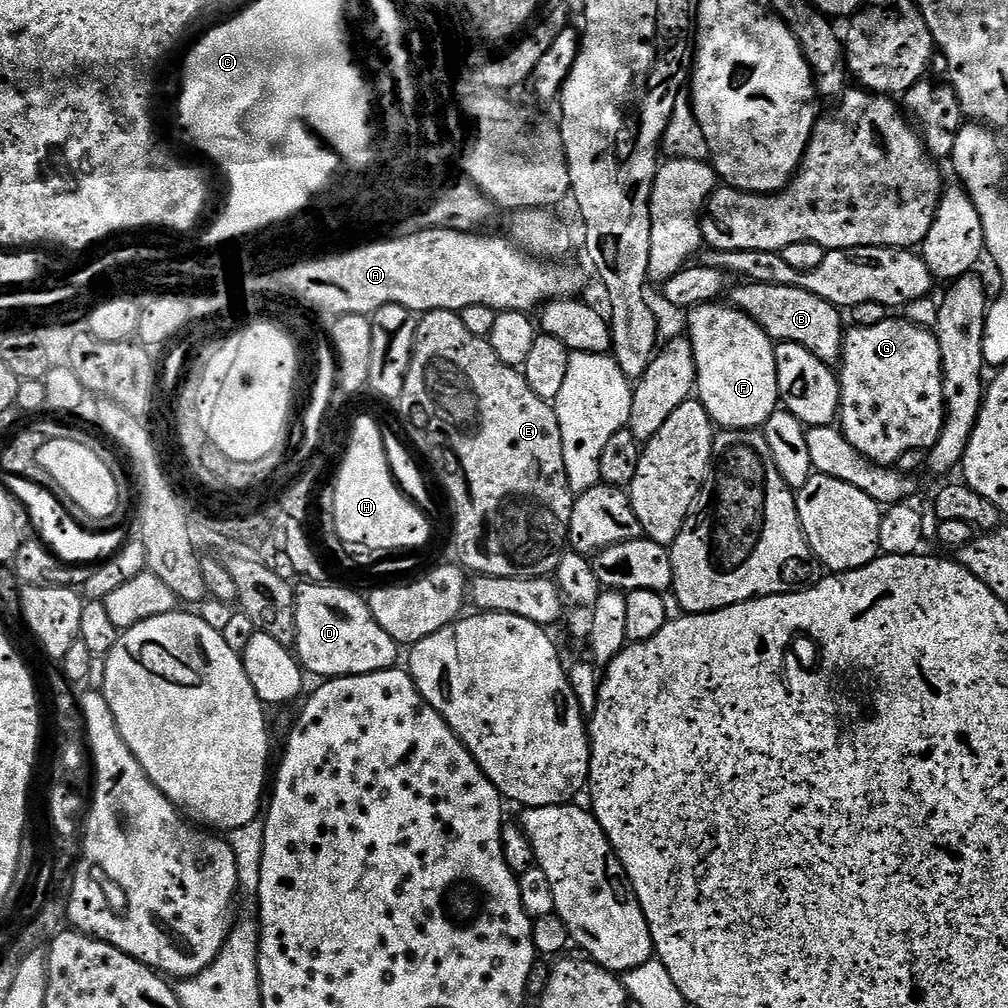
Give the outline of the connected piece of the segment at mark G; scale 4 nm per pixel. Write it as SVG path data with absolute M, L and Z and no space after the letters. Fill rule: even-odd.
M889 318L869 328L852 326L845 331L838 361L838 428L866 459L892 466L902 454L929 450L938 442L945 419L944 395L938 383L939 359L933 333L904 318Z

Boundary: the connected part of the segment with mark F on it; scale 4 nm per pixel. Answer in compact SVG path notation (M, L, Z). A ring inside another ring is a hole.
M724 302L698 304L687 313L688 331L695 364L694 392L700 404L708 411L713 425L724 430L756 430L769 420L780 404L776 350L774 342L760 327L735 306L727 308Z

